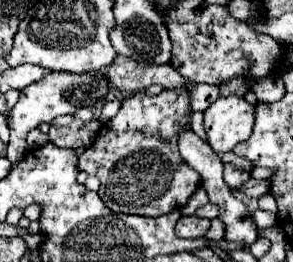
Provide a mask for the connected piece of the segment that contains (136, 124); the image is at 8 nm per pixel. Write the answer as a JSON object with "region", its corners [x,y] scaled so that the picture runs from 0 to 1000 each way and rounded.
{"region":[[[577,340],[536,370],[461,355],[454,370],[420,378],[406,431],[379,462],[352,469],[317,553],[270,599],[270,645],[297,653],[304,668],[324,668],[345,691],[331,737],[352,760],[352,775],[372,782],[372,798],[386,798],[392,813],[543,828],[597,798],[618,798],[638,775],[638,760],[672,729],[686,691],[679,660],[645,645],[645,630],[618,615],[604,569],[604,462],[631,462],[631,477],[645,477],[645,424],[652,424],[645,370],[631,370],[618,340],[590,340],[590,347]]]}

